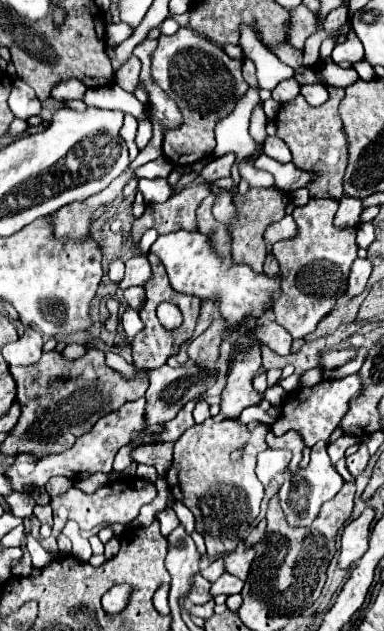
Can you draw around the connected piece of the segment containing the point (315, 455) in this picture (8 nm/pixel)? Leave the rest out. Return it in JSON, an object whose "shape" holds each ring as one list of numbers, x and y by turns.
{"shape":[[318,441,312,447,312,457,310,457,308,467,296,469,296,471,288,471,288,469,284,471,284,483,282,483,278,495,280,495,280,505,282,505,290,525,310,525,310,521,314,521,314,517,318,515,320,507,326,501,330,501,342,489,342,485,344,485,344,479,330,463,330,457,326,453,326,443]]}

